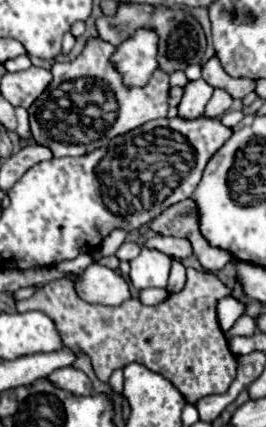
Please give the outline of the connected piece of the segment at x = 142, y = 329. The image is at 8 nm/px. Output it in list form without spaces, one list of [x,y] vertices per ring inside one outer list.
[[[189,268],[185,288],[169,294],[167,300],[155,306],[145,306],[139,298],[131,298],[117,308],[89,304],[79,300],[73,282],[61,278],[43,284],[31,298],[19,300],[17,312],[45,312],[55,322],[63,344],[91,358],[101,382],[107,382],[125,364],[139,362],[165,376],[195,406],[203,396],[227,392],[237,372],[237,356],[229,350],[217,322],[217,302],[227,296],[231,296],[231,288],[217,274]]]

